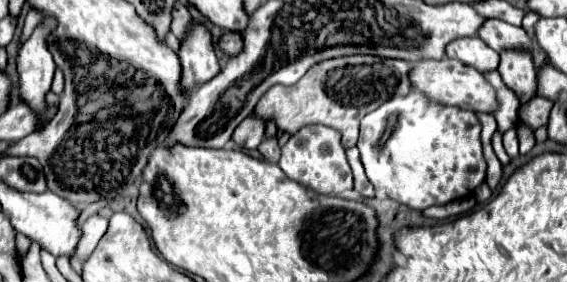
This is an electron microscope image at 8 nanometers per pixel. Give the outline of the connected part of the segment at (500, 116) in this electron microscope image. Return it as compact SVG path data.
M487 71L483 75L495 87L495 93L497 93L497 111L493 113L493 117L497 121L497 129L501 133L505 133L511 127L515 127L515 123L517 123L517 109L521 105L521 97L513 89L505 87L499 71Z

